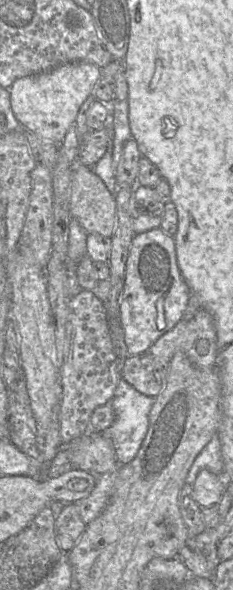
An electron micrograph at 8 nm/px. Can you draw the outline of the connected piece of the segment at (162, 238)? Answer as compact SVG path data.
M161 228L136 234L126 263L120 322L130 355L139 354L171 330L186 312L191 290L177 262L175 240Z

